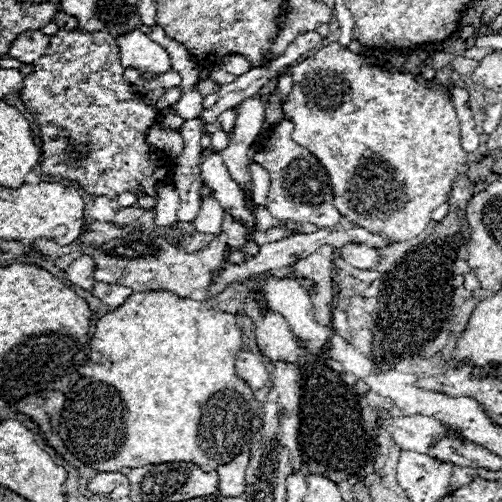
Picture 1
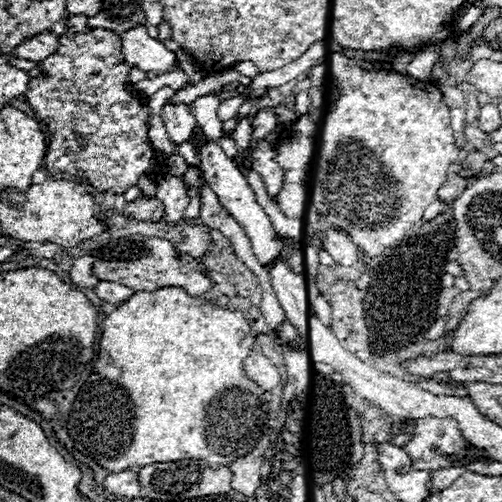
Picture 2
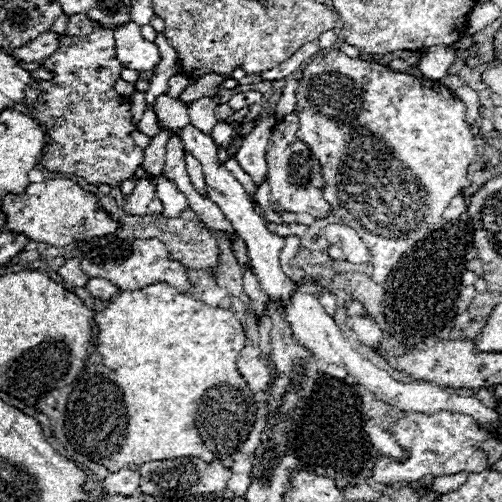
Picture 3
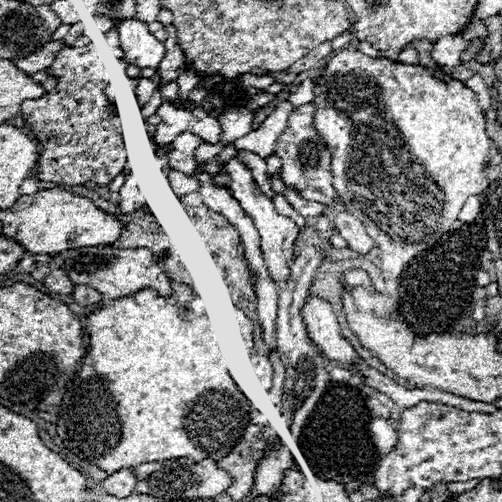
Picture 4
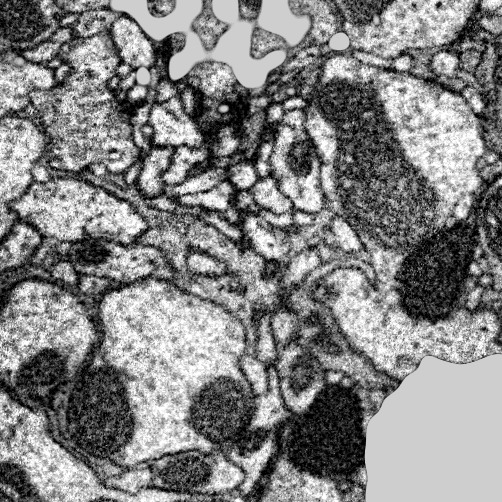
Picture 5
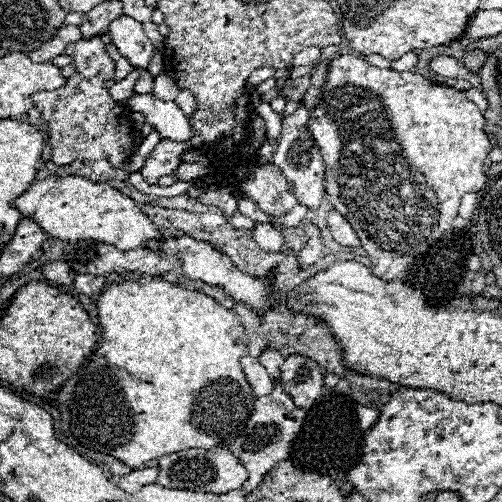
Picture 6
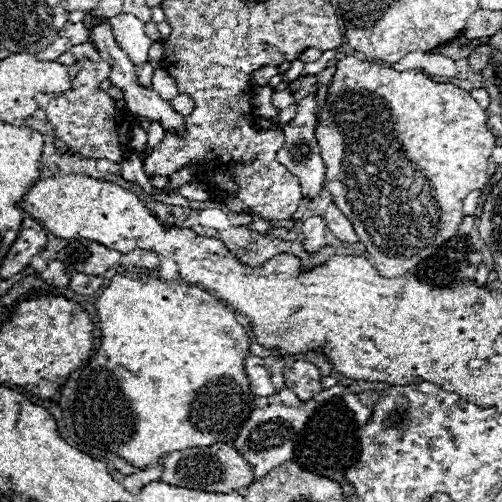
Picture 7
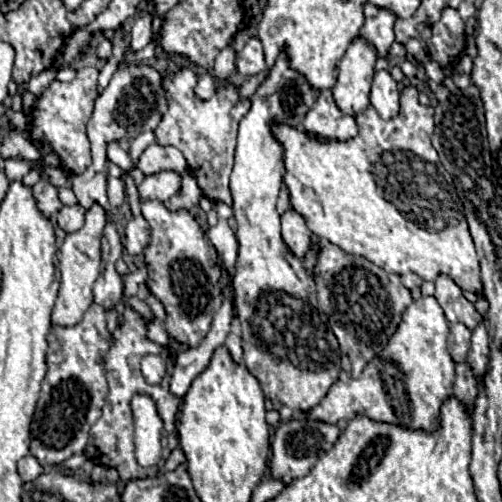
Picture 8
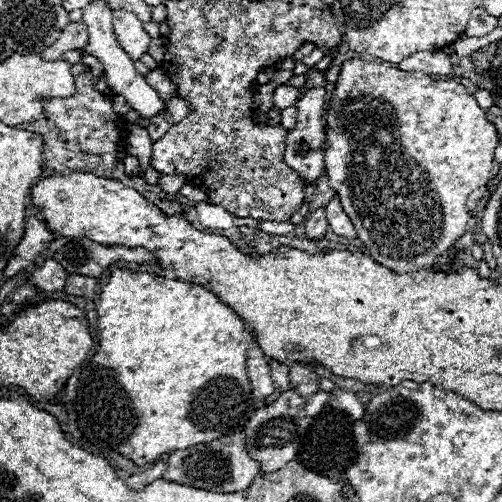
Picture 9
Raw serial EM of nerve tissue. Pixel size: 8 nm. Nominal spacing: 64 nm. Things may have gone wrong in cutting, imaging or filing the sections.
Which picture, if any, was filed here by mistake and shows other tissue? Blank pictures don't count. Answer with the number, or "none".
8

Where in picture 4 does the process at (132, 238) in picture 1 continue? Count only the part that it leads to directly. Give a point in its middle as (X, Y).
(118, 274)

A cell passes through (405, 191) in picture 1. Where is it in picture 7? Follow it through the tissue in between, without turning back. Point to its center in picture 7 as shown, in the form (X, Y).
(401, 153)

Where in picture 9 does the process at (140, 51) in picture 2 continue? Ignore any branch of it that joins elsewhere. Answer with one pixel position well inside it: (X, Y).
(129, 30)

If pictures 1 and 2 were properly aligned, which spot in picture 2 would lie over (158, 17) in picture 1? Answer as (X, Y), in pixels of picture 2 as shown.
(166, 17)

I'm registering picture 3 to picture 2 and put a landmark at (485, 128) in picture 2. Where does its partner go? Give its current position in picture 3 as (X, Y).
(495, 128)

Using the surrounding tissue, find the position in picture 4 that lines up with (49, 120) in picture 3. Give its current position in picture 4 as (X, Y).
(42, 131)

